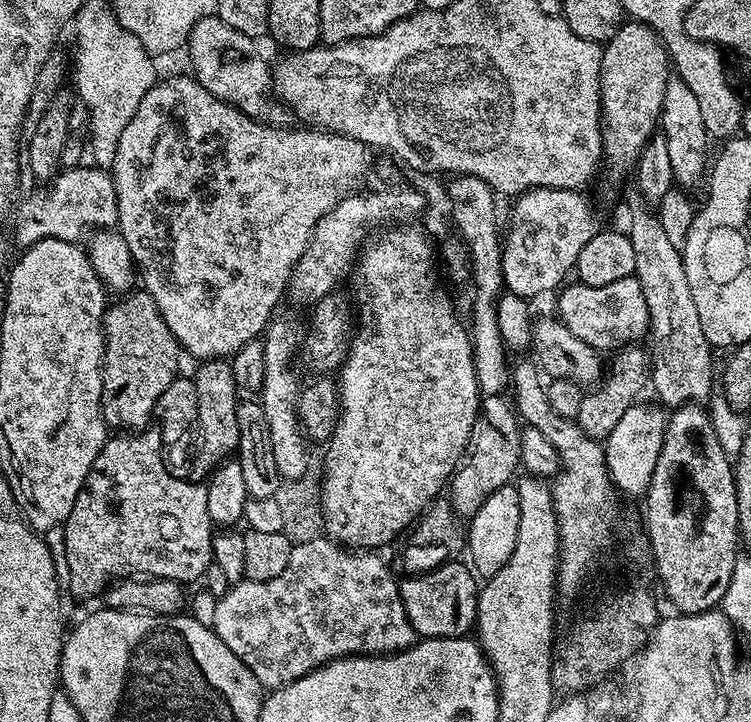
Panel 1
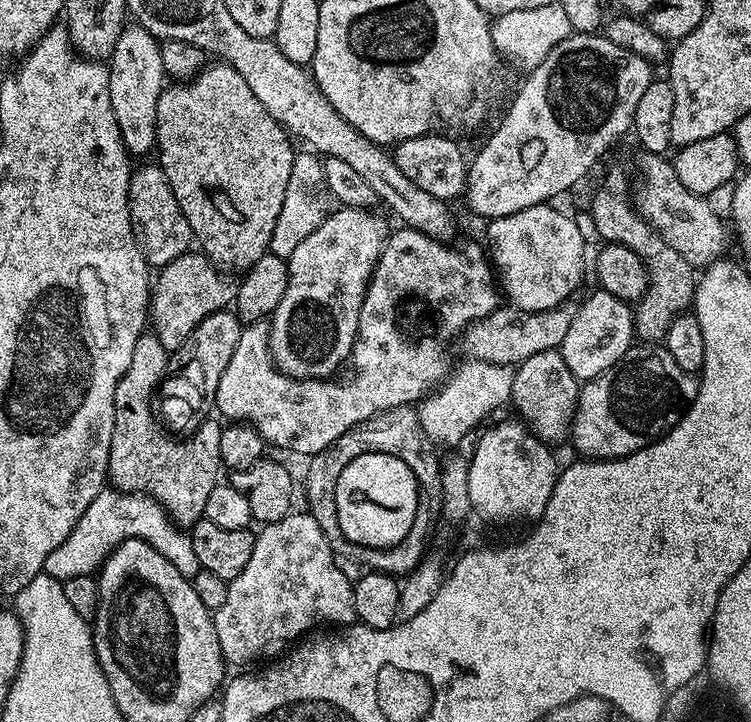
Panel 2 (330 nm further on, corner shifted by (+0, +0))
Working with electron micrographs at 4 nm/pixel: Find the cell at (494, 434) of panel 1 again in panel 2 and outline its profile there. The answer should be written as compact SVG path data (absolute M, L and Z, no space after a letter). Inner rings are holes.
M554 348L542 350L521 364L515 365L511 406L516 407L515 415L526 422L534 435L549 446L557 446L569 439L572 420L576 416L576 403L580 398L581 381L570 374L570 366L562 354Z

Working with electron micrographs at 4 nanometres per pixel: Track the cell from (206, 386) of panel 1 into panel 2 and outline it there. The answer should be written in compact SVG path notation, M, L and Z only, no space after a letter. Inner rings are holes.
M209 63L201 68L194 78L187 82L173 84L176 84L173 88L171 86L164 88L157 102L156 145L154 148L157 153L160 151L160 157L158 157L160 169L164 171L170 182L170 190L174 190L174 198L178 198L178 206L182 206L182 214L186 214L186 222L190 222L190 230L195 243L197 245L200 243L199 251L225 273L243 274L247 272L251 264L258 262L258 258L262 258L271 246L271 231L274 230L275 223L278 221L283 198L286 196L287 183L290 182L294 155L293 141L283 126L266 110L266 106L262 106L262 102L258 102L258 98L254 98L254 90L250 90L250 86L246 86L246 78L242 78L242 74L238 74L238 70L234 70L230 64Z

